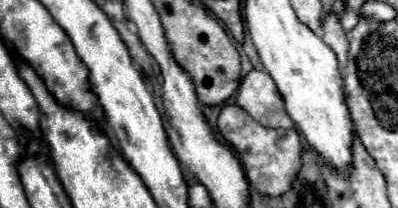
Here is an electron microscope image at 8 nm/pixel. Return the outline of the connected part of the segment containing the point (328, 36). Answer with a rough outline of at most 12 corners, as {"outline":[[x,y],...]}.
{"outline":[[335,16],[323,20],[323,40],[347,64],[349,42]]}

